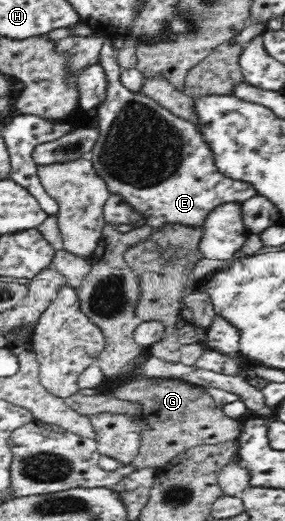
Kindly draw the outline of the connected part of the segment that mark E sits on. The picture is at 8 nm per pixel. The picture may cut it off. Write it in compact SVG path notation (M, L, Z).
M102 36L102 50L98 60L106 75L106 98L97 106L98 116L94 124L99 131L99 137L89 158L111 195L121 196L130 208L146 219L146 225L153 230L160 230L164 224L203 228L206 217L213 208L229 202L243 203L257 194L257 190L250 183L230 179L218 170L214 153L204 141L197 125L176 116L142 91L136 94L128 90L120 81L122 68L117 63L116 55L113 39Z

